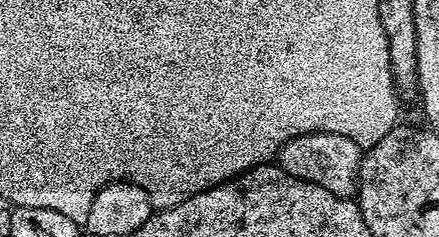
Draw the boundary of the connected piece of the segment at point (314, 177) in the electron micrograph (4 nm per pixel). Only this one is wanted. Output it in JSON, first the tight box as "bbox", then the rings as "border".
{"bbox":[276,132,363,198],"border":[[[313,132],[292,138],[278,153],[276,160],[290,176],[300,178],[304,182],[312,182],[316,186],[324,186],[324,190],[332,190],[332,194],[354,198],[362,179],[363,149],[358,147],[352,138],[344,138],[327,132]]]}

